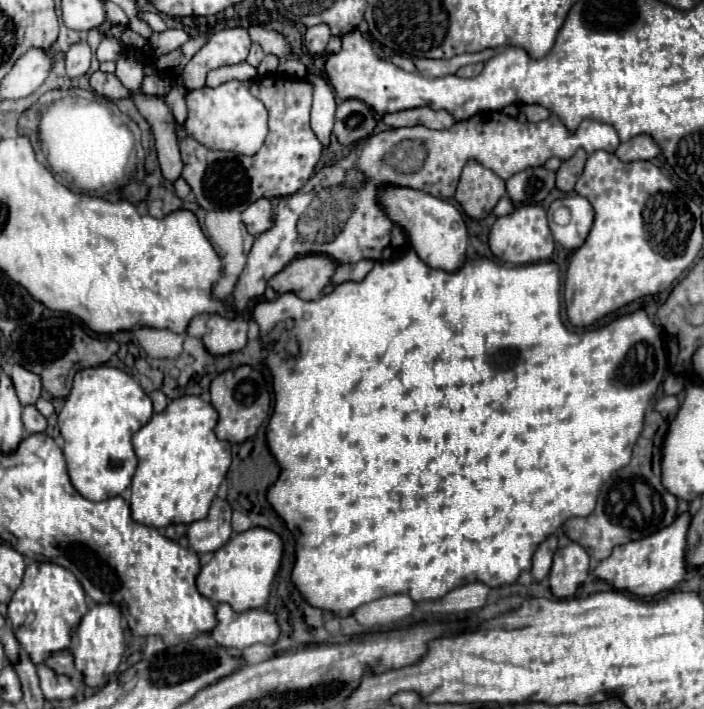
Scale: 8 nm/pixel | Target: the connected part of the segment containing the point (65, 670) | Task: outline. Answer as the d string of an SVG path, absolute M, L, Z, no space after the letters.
M60 651L60 653L54 653L50 659L46 659L46 663L54 673L60 673L60 675L68 675L72 677L74 675L74 663L72 663L72 655L70 651Z

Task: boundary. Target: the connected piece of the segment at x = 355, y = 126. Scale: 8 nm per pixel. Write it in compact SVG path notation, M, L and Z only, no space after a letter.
M346 99L344 103L338 105L334 135L342 145L352 145L358 143L360 139L366 139L368 135L372 135L374 127L376 127L374 111L364 101Z

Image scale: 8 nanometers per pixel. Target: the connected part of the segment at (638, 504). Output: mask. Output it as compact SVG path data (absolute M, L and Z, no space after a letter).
M646 413L644 431L634 445L632 461L604 483L596 509L588 517L572 517L564 523L564 533L574 543L584 545L594 561L606 559L616 545L644 539L674 521L678 499L660 483L660 455L666 429L668 423L662 415Z

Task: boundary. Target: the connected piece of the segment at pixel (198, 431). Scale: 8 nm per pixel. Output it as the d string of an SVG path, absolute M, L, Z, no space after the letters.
M186 395L180 399L174 399L168 403L168 407L154 415L134 437L134 453L138 457L138 467L132 479L132 497L130 497L130 509L132 509L132 519L140 525L150 525L150 527L166 527L174 523L192 523L198 519L204 519L208 515L210 503L216 497L216 491L230 467L230 443L220 441L214 435L214 425L218 421L216 409L202 401L200 397Z

